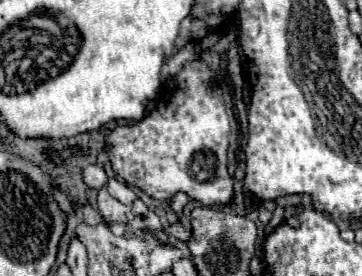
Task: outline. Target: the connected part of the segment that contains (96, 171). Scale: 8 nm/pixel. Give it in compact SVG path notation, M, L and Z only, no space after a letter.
M88 165L88 169L84 171L84 179L86 179L88 187L96 187L96 189L100 189L108 181L108 177L100 165Z

